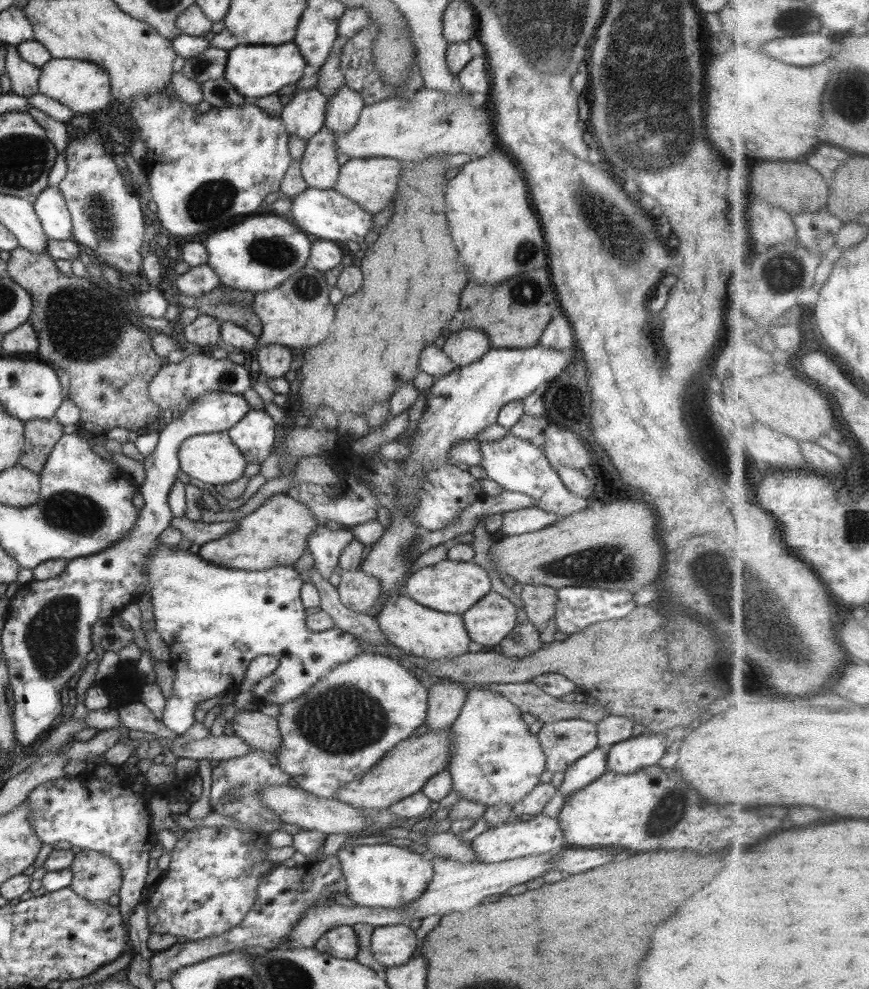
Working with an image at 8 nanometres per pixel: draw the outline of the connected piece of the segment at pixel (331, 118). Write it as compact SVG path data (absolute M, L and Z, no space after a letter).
M342 86L327 98L325 126L334 134L345 134L359 122L361 111L366 104L362 96L350 87Z

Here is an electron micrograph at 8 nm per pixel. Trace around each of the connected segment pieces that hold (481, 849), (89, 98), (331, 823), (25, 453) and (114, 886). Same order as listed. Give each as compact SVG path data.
M536 815L528 821L513 819L511 822L500 824L498 827L490 827L484 834L479 834L470 841L472 849L480 863L495 863L522 858L528 855L538 855L560 852L568 848L559 820L546 815Z
M52 58L41 66L39 92L68 107L74 114L88 114L111 105L110 76L104 68L86 60Z
M268 785L266 789L260 791L260 802L283 823L296 824L300 828L323 832L327 835L355 833L372 826L362 809L354 808L336 798L320 798L290 785Z
M56 418L25 421L25 445L20 453L18 465L39 474L63 434L63 425Z
M82 849L69 866L72 871L72 882L70 888L82 898L88 901L106 901L110 896L118 894L120 885L122 885L122 868L118 866L118 862L114 859L107 858L98 852Z

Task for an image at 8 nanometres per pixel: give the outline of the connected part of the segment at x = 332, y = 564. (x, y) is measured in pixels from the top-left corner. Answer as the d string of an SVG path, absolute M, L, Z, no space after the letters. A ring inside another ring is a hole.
M318 525L314 533L308 537L308 550L315 560L313 567L324 579L328 579L334 573L342 550L352 539L354 533L350 528L332 529L326 525Z

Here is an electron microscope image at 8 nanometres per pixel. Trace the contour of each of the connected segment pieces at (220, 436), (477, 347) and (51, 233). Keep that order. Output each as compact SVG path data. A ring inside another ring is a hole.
M227 431L200 433L190 436L178 449L178 461L182 472L204 484L230 484L245 476L246 458L238 446L232 442Z
M463 328L447 336L442 350L456 367L468 366L482 358L491 349L490 338L478 328Z
M50 186L33 198L33 207L48 239L68 241L73 235L71 214L58 187Z

